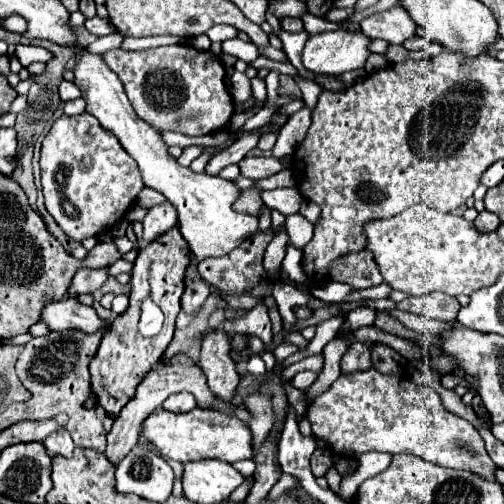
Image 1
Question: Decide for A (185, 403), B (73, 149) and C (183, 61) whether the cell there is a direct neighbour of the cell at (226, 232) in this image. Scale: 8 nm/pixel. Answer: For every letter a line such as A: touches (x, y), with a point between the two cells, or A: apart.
A: apart
B: touches (119, 143)
C: touches (127, 95)

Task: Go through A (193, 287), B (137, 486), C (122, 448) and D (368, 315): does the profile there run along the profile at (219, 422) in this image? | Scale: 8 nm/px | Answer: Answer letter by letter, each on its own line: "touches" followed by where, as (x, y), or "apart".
A: apart
B: touches (158, 453)
C: touches (214, 409)
D: apart

